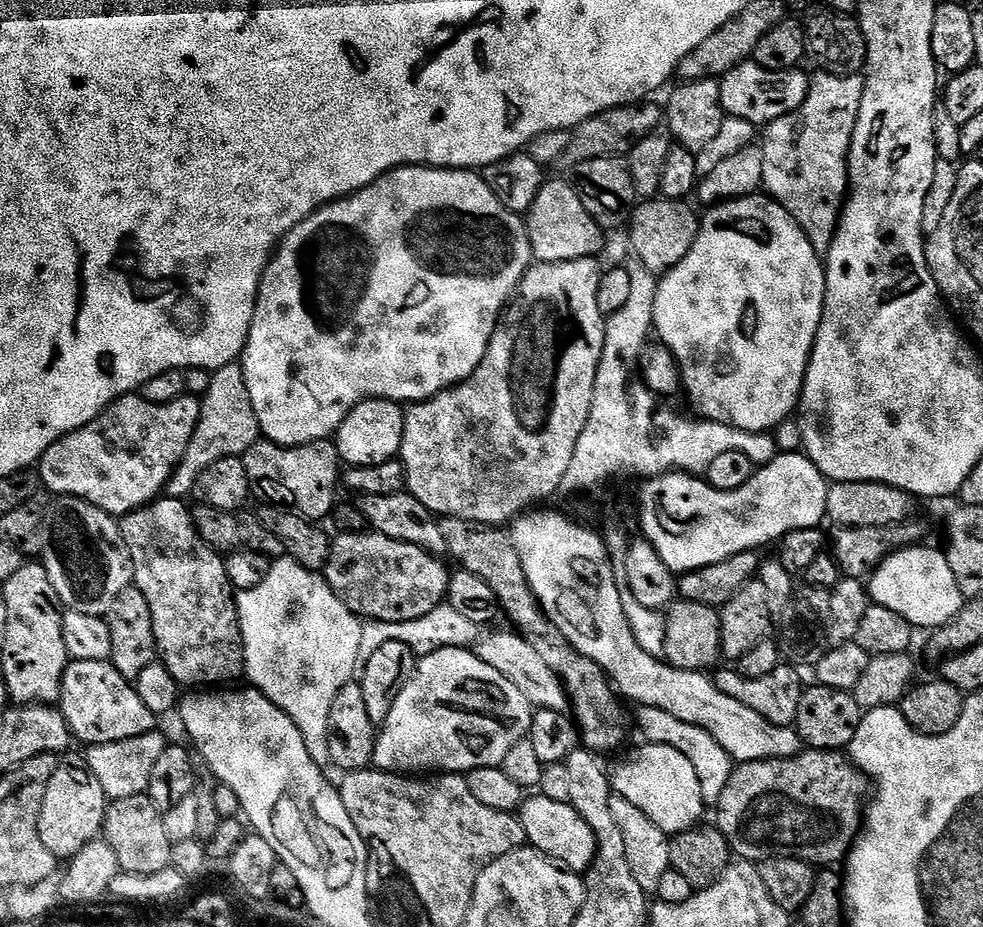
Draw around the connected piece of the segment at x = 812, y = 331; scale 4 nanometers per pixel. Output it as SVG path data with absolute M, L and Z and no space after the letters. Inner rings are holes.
M767 195L728 200L705 212L690 254L663 273L656 285L654 332L659 343L670 346L680 364L684 392L696 407L697 417L733 424L744 432L771 433L800 403L812 343L824 313L825 265L802 226Z

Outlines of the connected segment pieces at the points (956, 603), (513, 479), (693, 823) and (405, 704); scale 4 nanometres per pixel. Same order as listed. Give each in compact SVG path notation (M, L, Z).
M909 546L892 551L876 567L866 587L871 603L886 606L886 610L894 610L894 614L902 614L902 618L912 623L913 629L935 630L960 613L966 598L960 592L954 570L950 570L947 555L943 551L935 552L932 548L924 547Z
M595 256L590 258L578 258L574 262L550 262L549 264L533 263L528 272L520 279L520 285L516 288L516 293L506 305L506 311L501 315L494 334L488 343L486 354L482 358L482 362L474 370L474 374L467 376L460 384L454 384L451 388L447 388L445 392L440 392L436 396L431 396L428 400L417 400L409 403L404 408L404 429L402 430L402 446L400 447L399 461L404 466L406 474L406 482L408 483L406 491L414 498L418 498L418 502L422 502L422 506L426 506L426 510L430 510L437 518L445 516L453 516L454 518L462 518L470 522L478 522L479 524L490 524L493 526L508 526L518 516L523 516L525 512L535 509L539 500L548 500L556 491L561 491L564 479L566 478L566 470L570 470L570 458L574 458L574 446L578 446L578 438L582 434L582 430L586 430L586 418L590 418L590 410L592 409L592 399L594 398L594 382L598 374L598 366L602 362L602 350L604 349L604 322L605 317L598 310L598 282L602 271L601 261Z
M641 743L637 752L632 752L620 765L610 772L613 793L633 806L638 806L654 826L667 832L669 837L675 838L681 832L689 832L701 823L706 811L702 798L702 786L698 786L698 773L690 763L690 758L674 746L665 744Z
M443 648L419 657L416 672L406 682L402 694L394 698L394 710L379 729L372 764L382 772L401 774L467 774L476 768L499 768L506 754L532 727L532 703L494 666L486 666L468 648Z

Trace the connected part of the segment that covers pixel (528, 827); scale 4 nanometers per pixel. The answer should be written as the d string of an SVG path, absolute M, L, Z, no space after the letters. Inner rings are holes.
M532 794L525 799L518 815L524 828L524 839L531 847L559 862L569 872L584 874L591 868L596 859L596 839L582 814L578 814L571 804L554 802L554 798L546 798L542 794Z

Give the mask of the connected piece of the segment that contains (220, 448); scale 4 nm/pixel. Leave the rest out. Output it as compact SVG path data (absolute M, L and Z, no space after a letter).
M239 363L227 364L225 368L217 368L212 372L210 388L200 400L200 417L194 430L194 438L190 438L190 446L182 458L182 462L168 479L167 495L174 500L184 500L196 491L196 483L206 466L214 466L218 458L231 456L243 457L248 449L253 448L261 439L258 418L254 414L254 406L250 406L250 390L246 390L246 378L243 367Z

